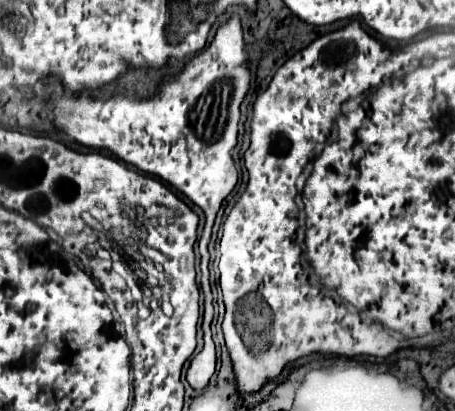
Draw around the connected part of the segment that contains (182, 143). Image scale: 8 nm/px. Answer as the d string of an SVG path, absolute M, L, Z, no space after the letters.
M236 16L230 18L228 24L220 26L214 42L202 50L202 54L198 54L190 64L186 64L184 72L168 78L166 82L162 82L160 94L152 100L132 100L132 98L110 98L110 100L90 100L90 98L74 98L74 100L56 100L56 124L76 142L90 146L90 148L104 148L114 152L120 160L140 168L146 174L154 174L160 180L168 182L170 186L178 188L182 194L186 194L194 204L198 204L204 210L206 216L206 224L204 224L204 232L198 240L198 250L202 256L200 262L201 292L204 292L204 322L202 322L202 330L204 330L204 348L200 350L200 354L196 354L188 366L186 378L190 382L190 386L194 390L202 390L206 388L206 384L210 382L212 374L214 374L214 366L216 366L216 350L214 350L214 342L212 342L211 322L214 317L213 295L210 292L210 275L209 261L210 253L208 245L210 242L210 232L214 225L216 212L222 204L222 200L234 190L236 180L238 180L238 172L234 168L234 160L232 160L232 150L236 146L236 138L238 138L238 120L240 120L240 102L248 92L248 84L250 84L250 74L248 74L248 66L246 66L246 56L244 56L244 38L242 38L242 28Z

